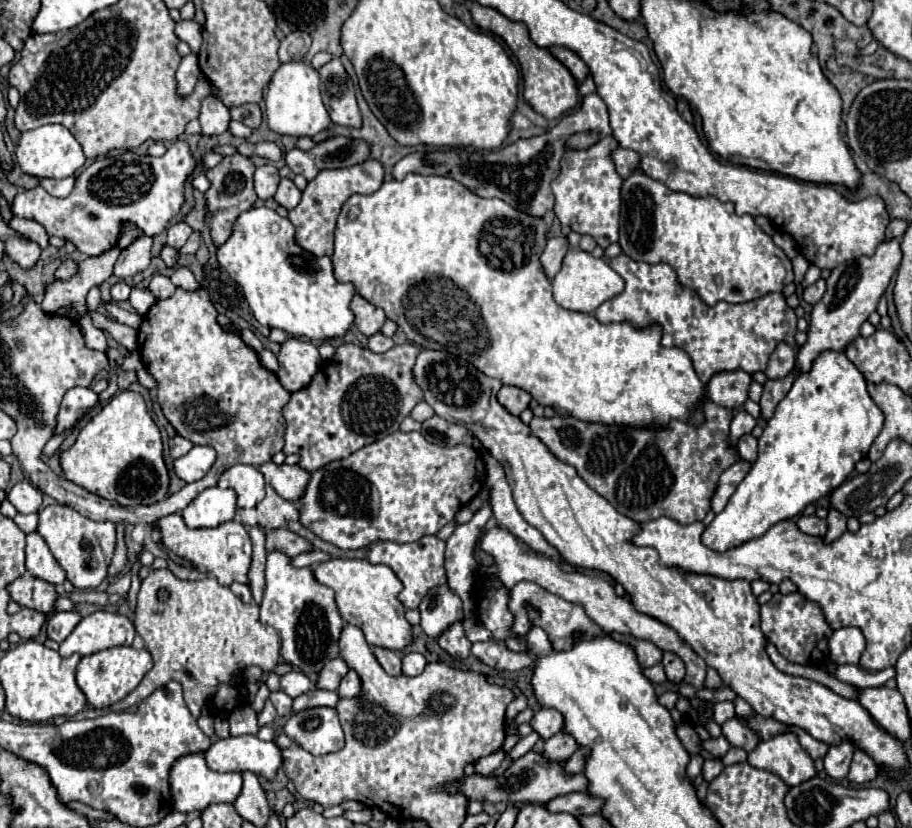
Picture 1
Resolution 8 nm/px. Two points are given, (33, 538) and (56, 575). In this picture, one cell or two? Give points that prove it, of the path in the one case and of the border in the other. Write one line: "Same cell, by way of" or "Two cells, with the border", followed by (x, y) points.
Same cell, by way of (47, 560)

